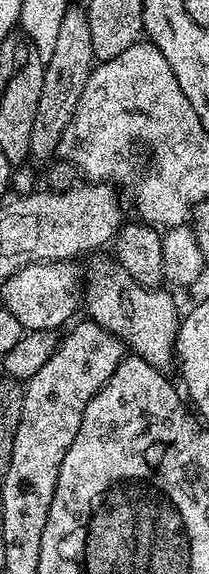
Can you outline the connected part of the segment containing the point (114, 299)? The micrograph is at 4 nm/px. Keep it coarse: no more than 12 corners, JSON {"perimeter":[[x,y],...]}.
{"perimeter":[[99,253],[85,267],[86,318],[130,354],[172,366],[181,311]]}

